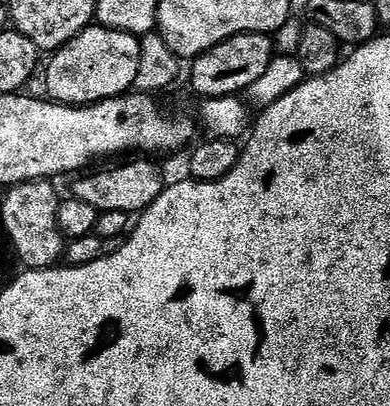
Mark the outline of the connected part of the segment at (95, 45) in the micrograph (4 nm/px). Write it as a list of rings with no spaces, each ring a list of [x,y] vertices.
[[[91,24],[68,44],[49,55],[45,93],[53,101],[68,106],[88,106],[91,102],[125,95],[136,80],[140,52],[141,44],[135,35],[123,30],[109,30],[101,24]]]

